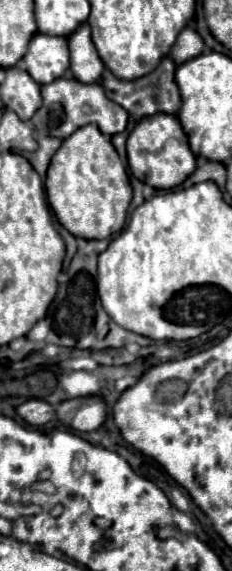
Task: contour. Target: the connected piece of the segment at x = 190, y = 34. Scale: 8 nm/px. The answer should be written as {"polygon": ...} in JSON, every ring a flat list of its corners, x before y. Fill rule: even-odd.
{"polygon":[[185,27,183,33,179,33,173,49,171,49,171,59,181,65,185,61,189,61,191,57,197,57,199,53,205,51,205,43,203,39,197,35,195,29,191,27]]}

